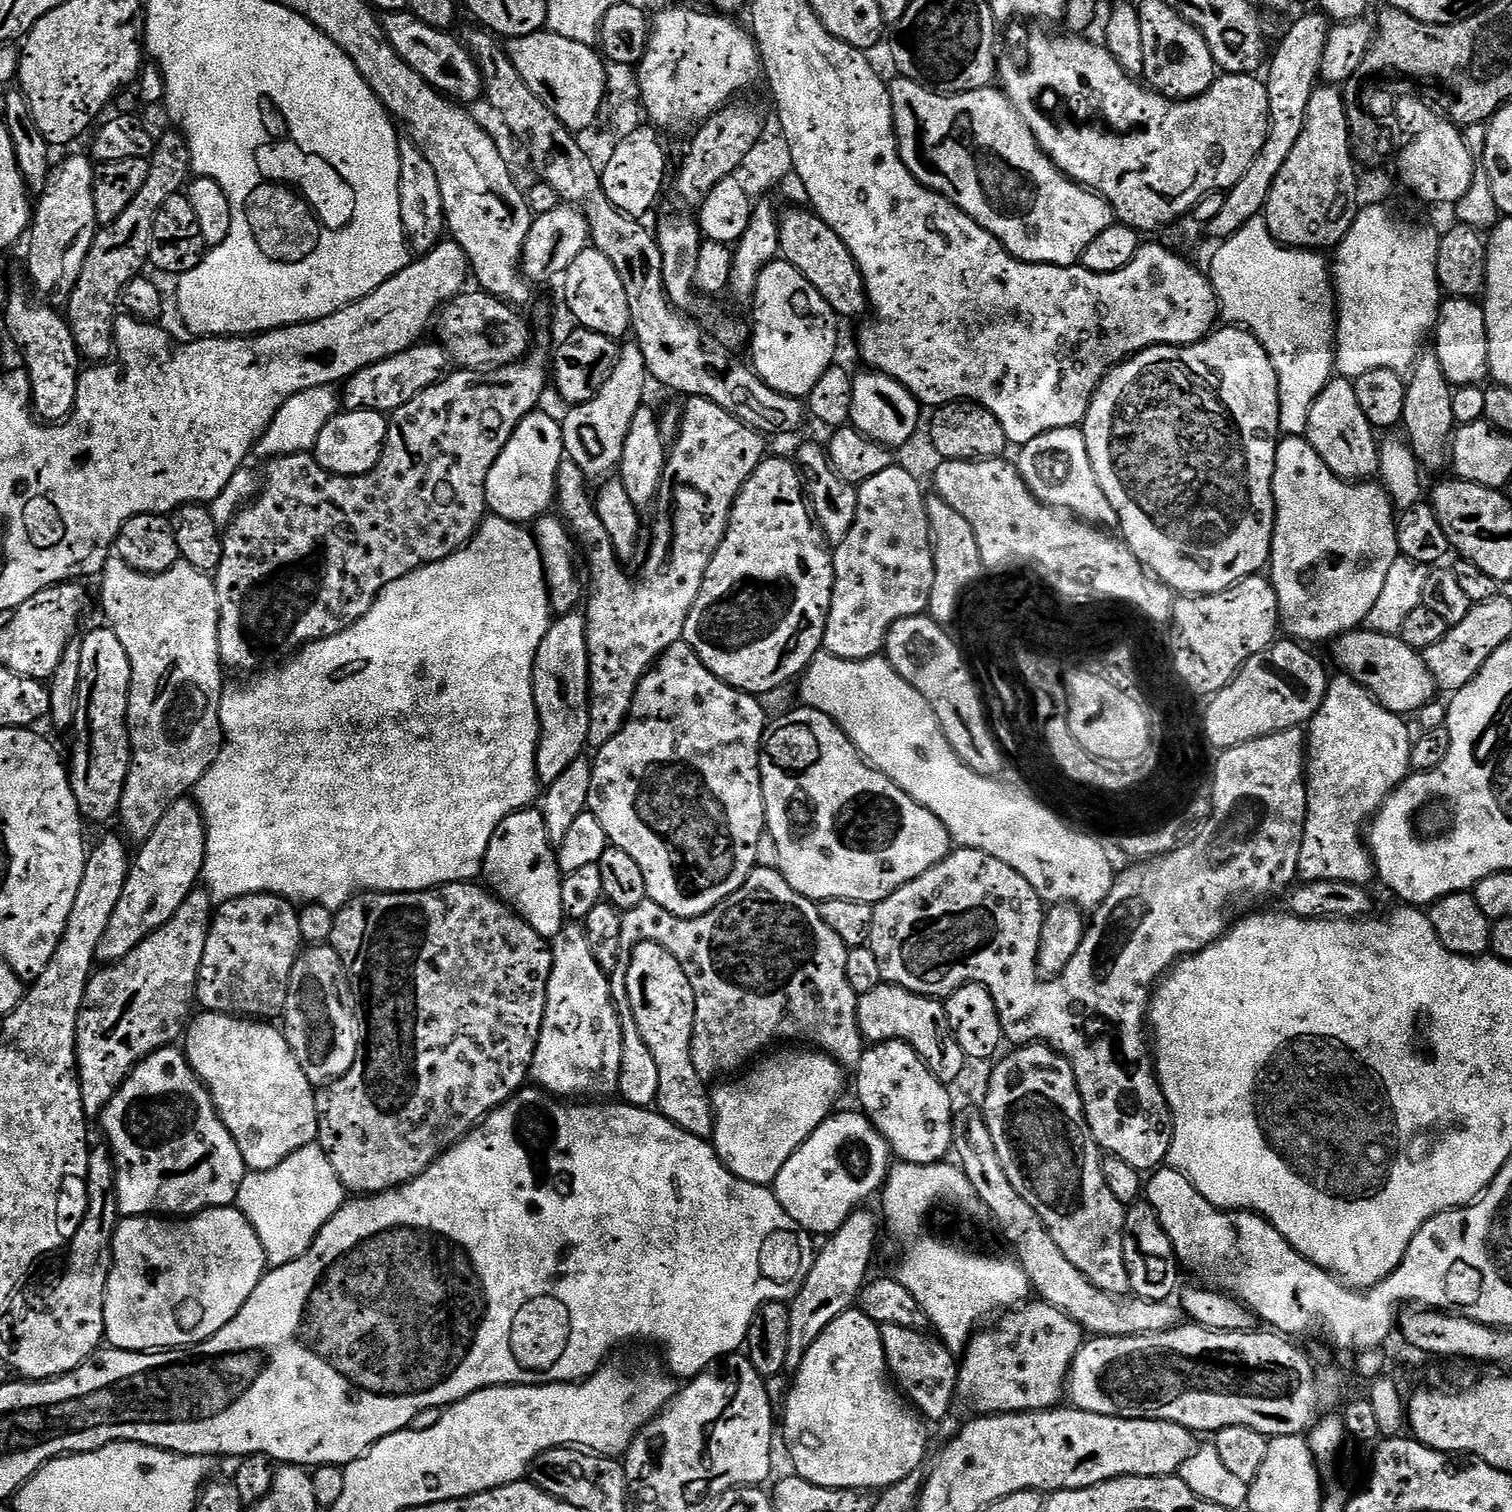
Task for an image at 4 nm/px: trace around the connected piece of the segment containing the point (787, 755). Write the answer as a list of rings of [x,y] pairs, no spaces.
[[[796,706],[793,712],[767,725],[760,773],[766,806],[764,823],[778,846],[778,871],[808,900],[846,898],[875,906],[906,882],[914,882],[914,878],[938,866],[953,851],[952,835],[942,821],[867,763],[843,728],[816,708]]]

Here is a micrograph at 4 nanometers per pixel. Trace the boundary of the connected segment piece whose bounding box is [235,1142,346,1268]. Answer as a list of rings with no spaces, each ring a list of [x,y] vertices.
[[[319,1143],[307,1144],[265,1172],[249,1171],[242,1178],[235,1207],[248,1219],[264,1247],[264,1259],[272,1268],[294,1262],[316,1241],[326,1222],[346,1202],[344,1183],[334,1174],[330,1158]]]

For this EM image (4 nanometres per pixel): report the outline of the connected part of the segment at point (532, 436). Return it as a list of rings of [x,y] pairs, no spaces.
[[[537,410],[522,418],[514,434],[510,434],[510,442],[506,442],[494,466],[490,466],[490,474],[486,474],[484,502],[487,511],[521,526],[547,513],[551,509],[548,507],[554,504],[558,470],[565,458],[564,429],[557,417],[555,420],[550,413]]]

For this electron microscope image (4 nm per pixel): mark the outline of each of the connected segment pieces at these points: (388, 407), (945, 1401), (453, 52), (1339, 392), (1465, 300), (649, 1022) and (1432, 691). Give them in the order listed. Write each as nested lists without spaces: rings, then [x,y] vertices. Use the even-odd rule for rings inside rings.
[[[439,342],[428,343],[415,344],[402,354],[394,354],[382,362],[374,362],[374,366],[366,366],[348,380],[343,381],[343,407],[348,410],[391,414],[398,410],[398,406],[410,402],[410,398],[414,398],[414,394],[418,394],[444,379],[450,371],[448,351]]]
[[[886,1324],[881,1327],[880,1337],[886,1354],[888,1371],[891,1379],[902,1389],[913,1408],[920,1413],[925,1421],[939,1422],[949,1415],[952,1408],[952,1399],[958,1396],[958,1360],[952,1351],[945,1346],[939,1338],[933,1338],[919,1328],[907,1328],[897,1324]]]
[[[407,10],[385,15],[382,23],[384,33],[388,35],[388,40],[402,58],[402,62],[406,62],[406,66],[410,66],[418,74],[422,74],[427,84],[464,106],[472,106],[468,104],[474,103],[478,98],[481,99],[484,79],[480,68],[472,53],[461,41],[459,44],[452,37],[451,31],[434,30]]]
[[[1333,378],[1318,394],[1310,406],[1308,431],[1306,438],[1310,446],[1330,466],[1335,476],[1344,480],[1364,482],[1375,477],[1380,470],[1380,449],[1378,432],[1372,423],[1362,414],[1362,405],[1358,403],[1358,394],[1354,394],[1354,383],[1348,378]]]
[[[1467,296],[1445,299],[1440,305],[1440,313],[1436,316],[1435,336],[1434,351],[1438,358],[1438,366],[1442,366],[1442,374],[1446,374],[1453,389],[1472,388],[1480,383],[1483,385],[1483,380],[1489,379],[1490,346],[1483,303]]]
[[[643,940],[641,944],[631,949],[630,955],[627,957],[624,991],[630,1002],[630,1010],[634,1010],[634,1022],[638,1034],[642,1034],[642,1042],[654,1058],[654,1066],[658,1066],[658,1094],[654,1105],[655,1111],[670,1122],[677,1124],[682,1130],[703,1140],[708,1140],[716,1125],[716,1116],[712,1113],[709,1085],[698,1074],[698,1070],[694,1070],[694,1062],[692,1061],[696,999],[694,998],[694,986],[690,986],[690,978],[686,978],[686,970],[682,970],[678,958],[674,958],[674,954],[670,954],[670,950],[666,950],[654,942]]]
[[[1353,630],[1336,637],[1331,648],[1340,663],[1339,671],[1358,681],[1379,704],[1392,712],[1416,712],[1438,695],[1436,679],[1425,666],[1423,655],[1406,646],[1399,635]]]

